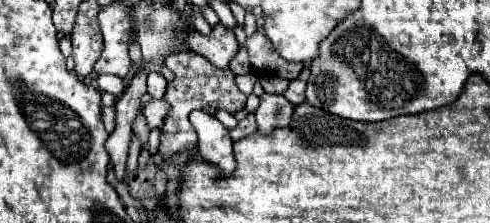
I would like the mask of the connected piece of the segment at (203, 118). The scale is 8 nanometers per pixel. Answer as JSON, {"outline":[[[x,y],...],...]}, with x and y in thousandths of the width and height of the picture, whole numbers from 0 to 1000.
{"outline":[[[414,493],[390,502],[390,556],[406,601],[406,691],[418,726],[443,744],[459,789],[480,762],[480,700],[476,700],[476,637],[467,619],[467,583],[431,511]]]}

